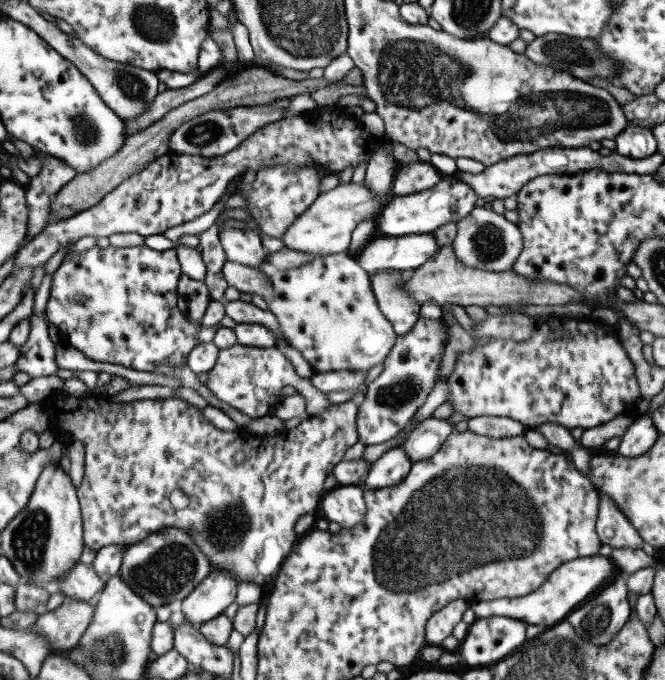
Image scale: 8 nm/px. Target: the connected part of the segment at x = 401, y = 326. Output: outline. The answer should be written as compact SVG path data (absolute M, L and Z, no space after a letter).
M383 270L371 274L371 291L377 308L391 323L396 336L407 334L420 316L419 304L401 290L401 283L409 274L405 270Z

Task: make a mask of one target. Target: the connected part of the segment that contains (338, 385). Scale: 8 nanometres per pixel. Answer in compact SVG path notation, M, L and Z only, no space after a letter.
M334 370L331 372L315 373L309 382L313 388L323 393L345 392L345 390L357 390L365 384L365 371Z

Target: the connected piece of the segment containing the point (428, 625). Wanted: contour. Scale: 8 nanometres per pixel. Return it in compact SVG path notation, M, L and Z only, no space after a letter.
M463 598L453 599L433 612L425 623L425 640L428 646L439 646L446 636L453 632L453 626L461 622L461 614L469 607Z

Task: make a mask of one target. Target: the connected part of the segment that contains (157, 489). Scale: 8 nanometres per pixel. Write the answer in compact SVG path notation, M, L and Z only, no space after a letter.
M57 392L48 397L41 403L43 410L46 412L51 434L59 425L69 435L69 439L77 439L85 449L85 460L83 466L83 479L81 484L76 488L76 498L80 507L80 518L82 519L82 542L89 549L97 550L107 545L129 545L147 538L149 534L163 532L166 528L185 529L199 546L203 555L209 559L209 566L212 570L222 570L230 572L238 583L255 582L258 586L264 588L265 585L271 584L276 577L281 562L289 552L291 546L297 540L297 534L294 530L296 521L305 514L313 513L314 509L320 503L321 497L325 492L323 490L323 481L332 473L332 469L337 462L341 462L344 451L353 446L356 441L357 428L355 428L355 415L357 414L358 400L347 400L339 404L331 404L325 411L316 415L307 416L296 427L283 429L276 435L269 437L253 436L253 442L245 442L241 438L241 432L223 431L214 427L207 422L201 410L185 402L185 400L175 397L139 399L129 402L112 403L109 397L101 395L99 392L86 394L75 397Z

